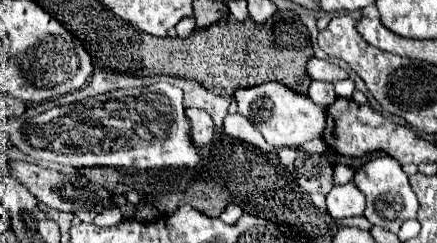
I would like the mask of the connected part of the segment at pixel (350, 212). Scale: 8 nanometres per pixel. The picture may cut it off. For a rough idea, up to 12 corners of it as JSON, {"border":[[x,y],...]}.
{"border":[[353,182],[327,194],[331,218],[361,216],[365,196]]}

